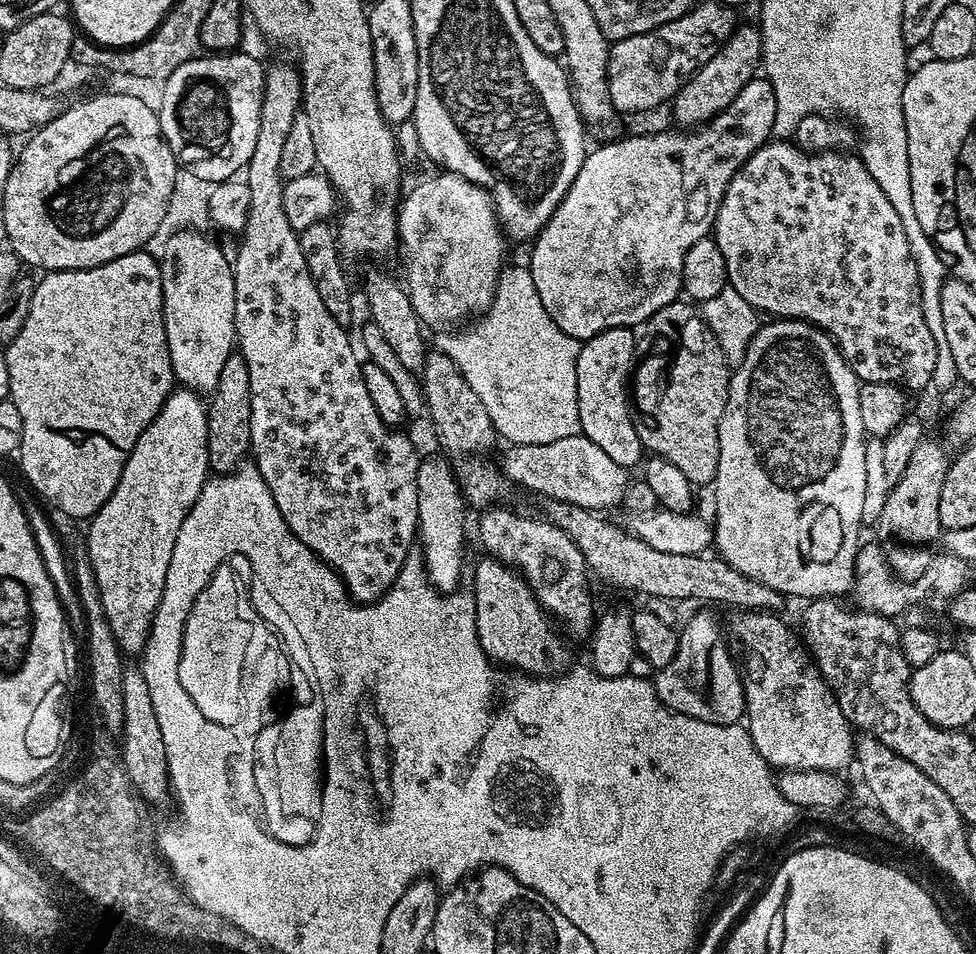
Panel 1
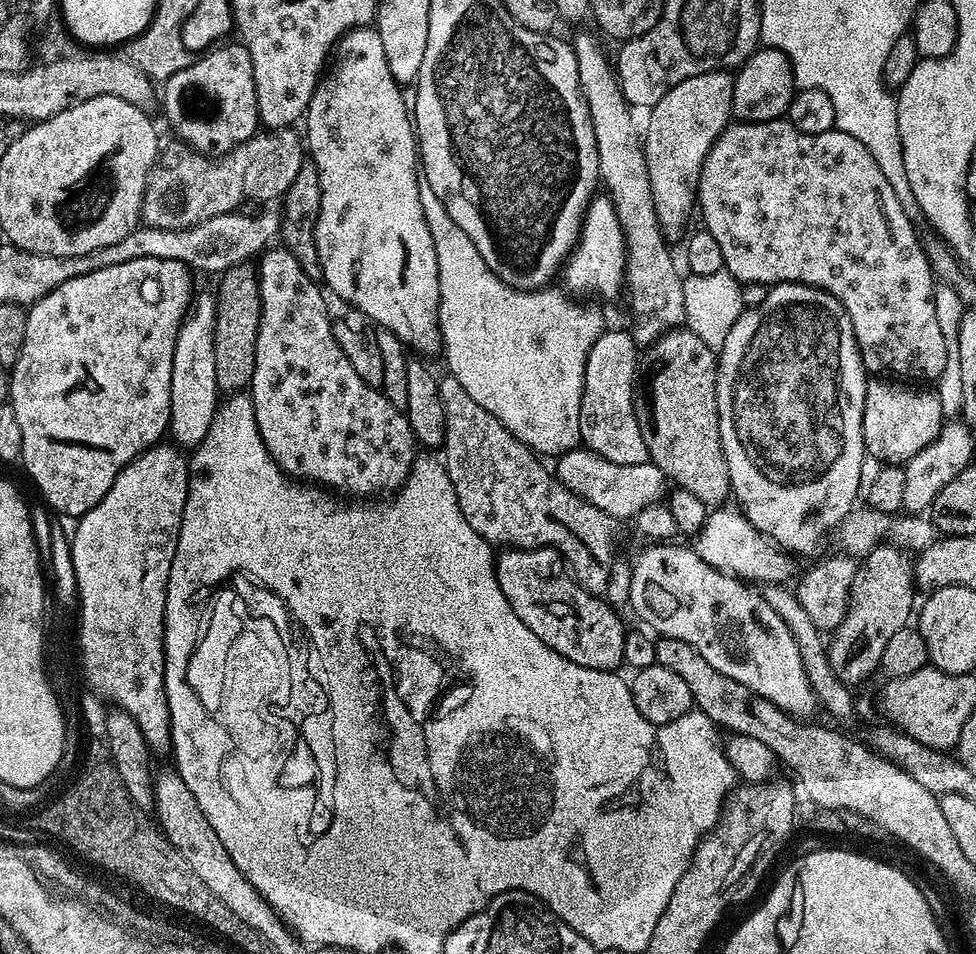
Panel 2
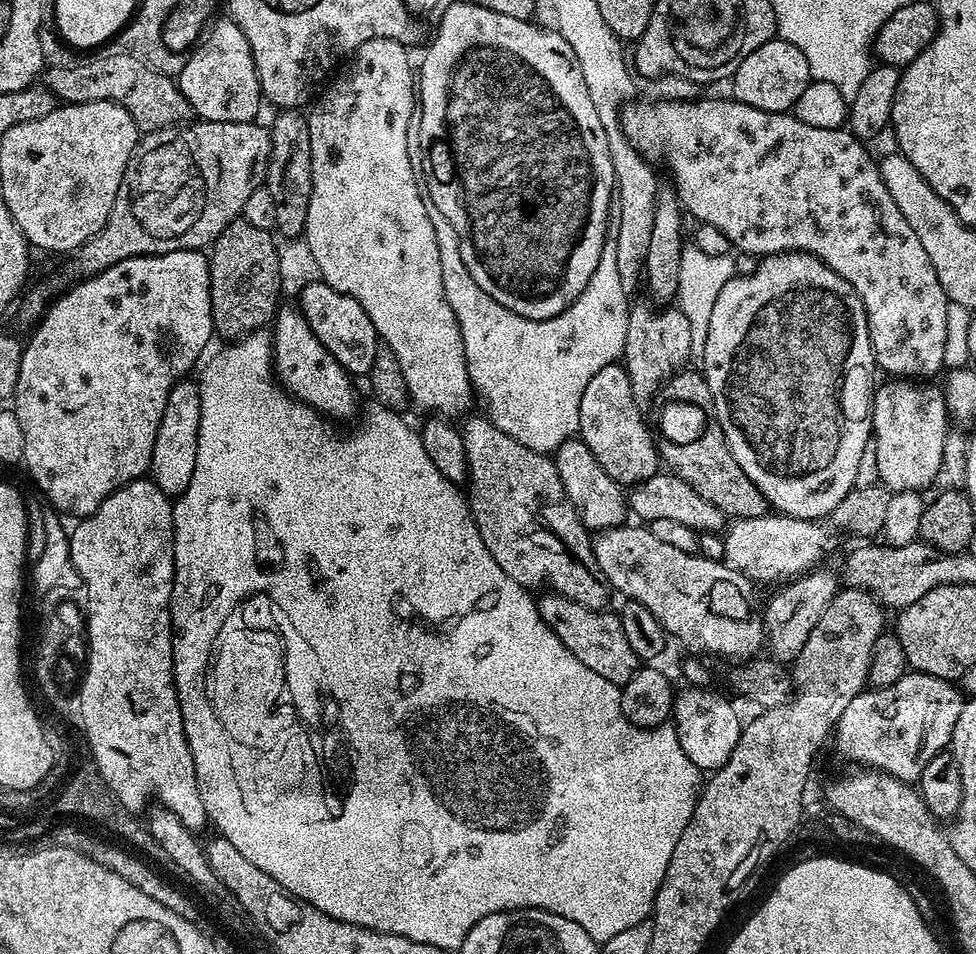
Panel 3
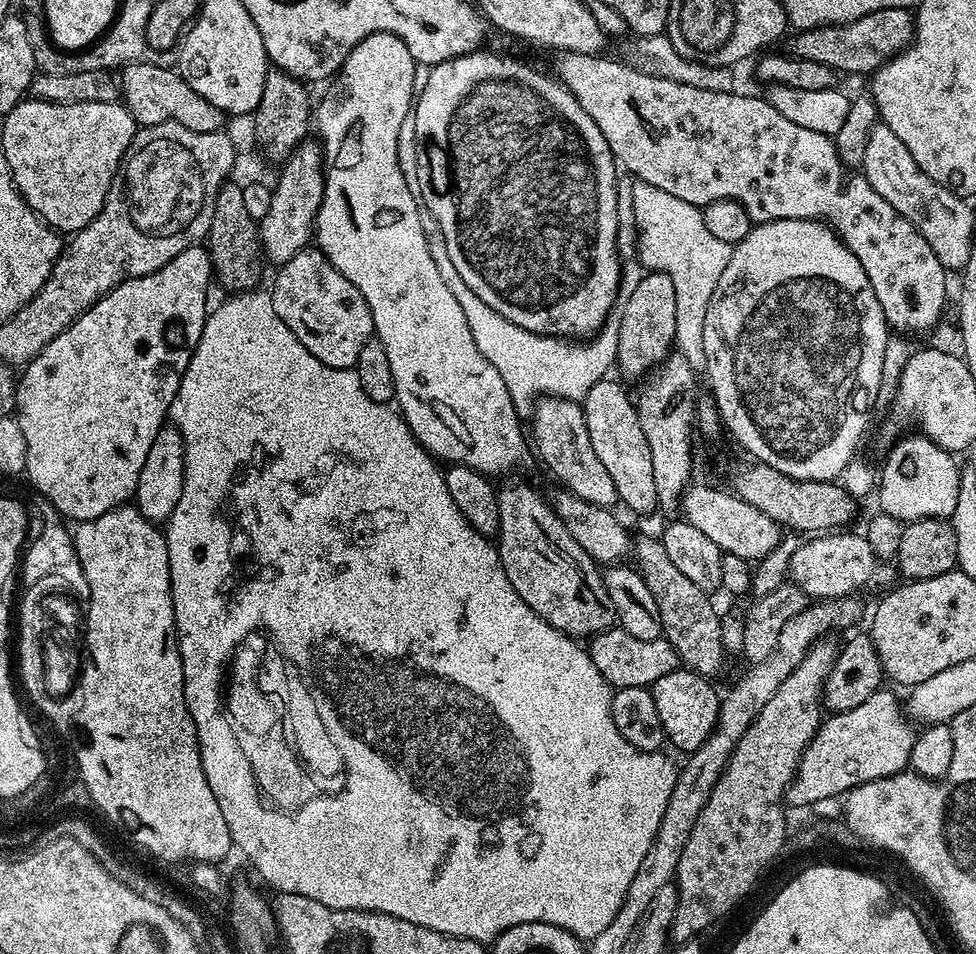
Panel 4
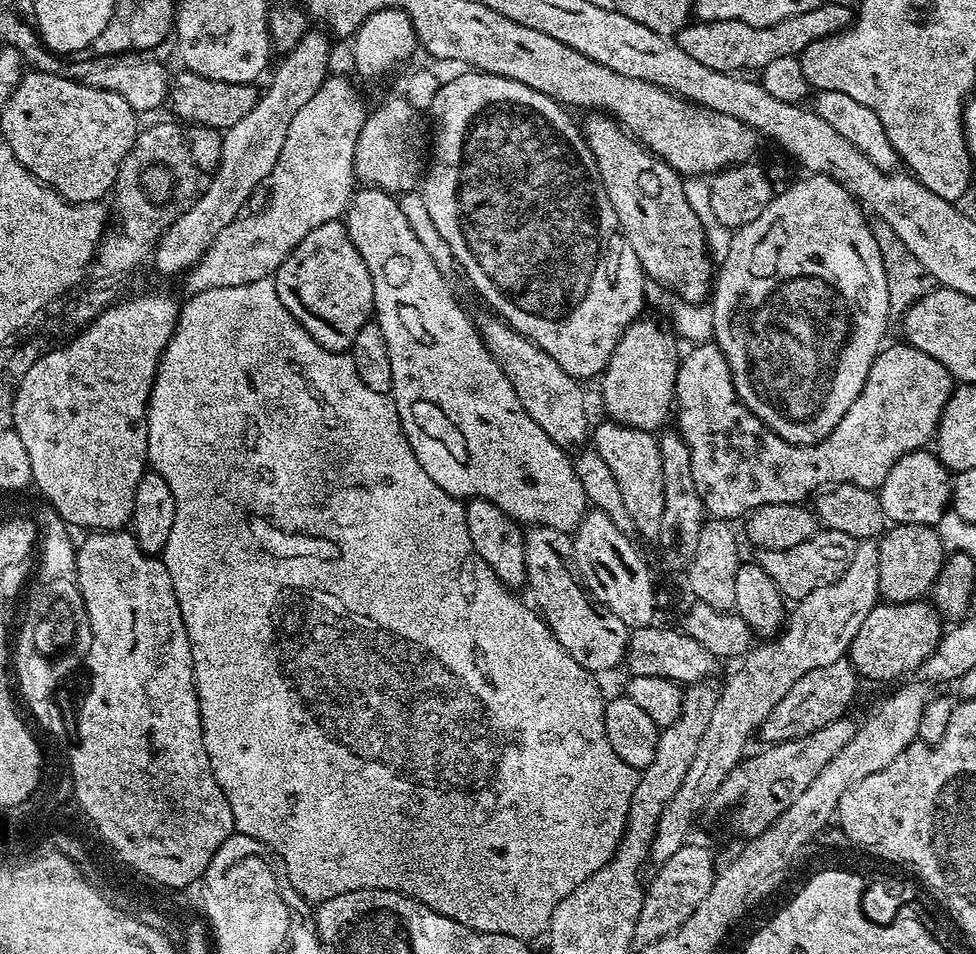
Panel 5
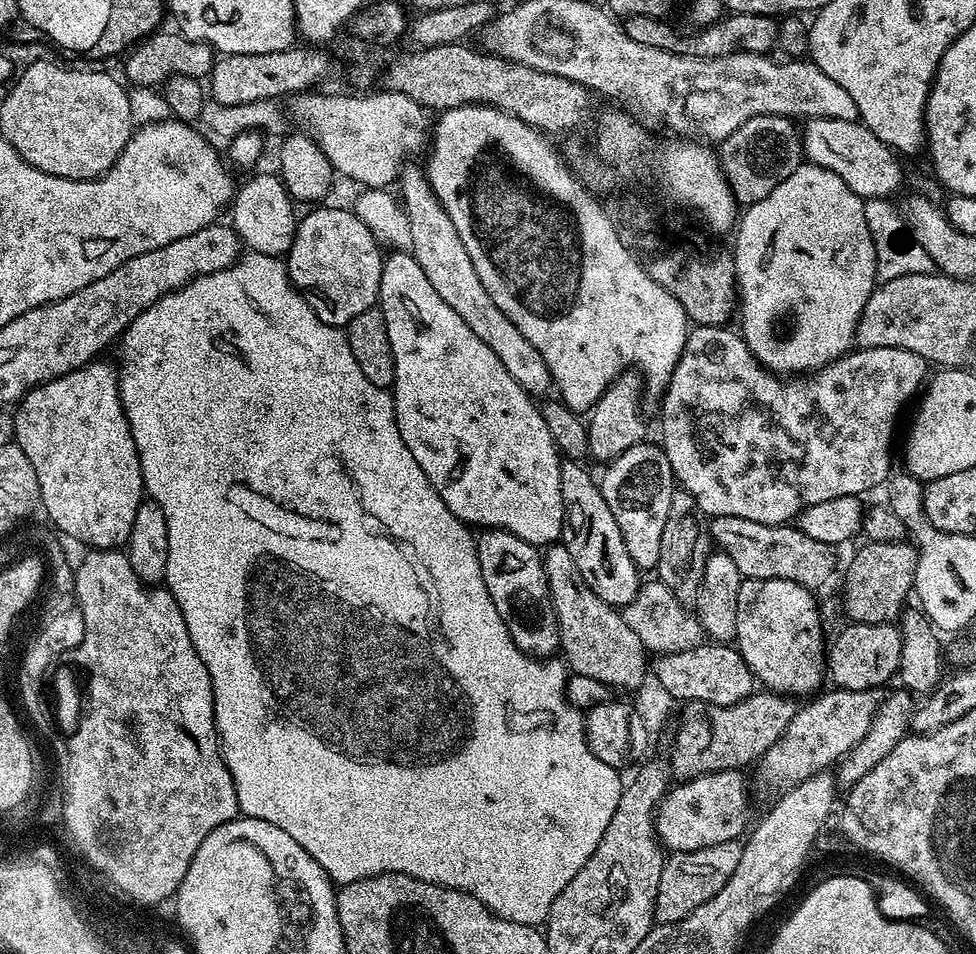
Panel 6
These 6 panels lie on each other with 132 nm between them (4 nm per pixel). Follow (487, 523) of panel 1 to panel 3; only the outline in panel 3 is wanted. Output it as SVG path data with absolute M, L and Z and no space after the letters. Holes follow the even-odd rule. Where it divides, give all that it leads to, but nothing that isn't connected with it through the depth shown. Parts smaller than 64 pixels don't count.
M547 594L536 600L536 609L540 612L540 620L558 634L562 646L582 662L594 674L606 678L606 682L623 685L630 682L636 669L641 667L641 660L630 650L630 642L626 642L626 630L622 630L619 615L612 610L587 608L565 596Z

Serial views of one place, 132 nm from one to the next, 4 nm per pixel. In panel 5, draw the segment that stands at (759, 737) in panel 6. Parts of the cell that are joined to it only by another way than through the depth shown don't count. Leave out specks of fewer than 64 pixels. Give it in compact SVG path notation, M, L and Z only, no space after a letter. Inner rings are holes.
M846 658L830 662L830 666L818 666L818 670L810 670L810 674L802 674L802 678L790 686L786 698L782 698L782 702L778 702L778 706L766 714L760 723L758 736L764 739L765 745L777 744L814 734L814 730L822 730L822 726L830 726L830 722L841 719L847 713L844 711L856 696L856 683L856 671Z

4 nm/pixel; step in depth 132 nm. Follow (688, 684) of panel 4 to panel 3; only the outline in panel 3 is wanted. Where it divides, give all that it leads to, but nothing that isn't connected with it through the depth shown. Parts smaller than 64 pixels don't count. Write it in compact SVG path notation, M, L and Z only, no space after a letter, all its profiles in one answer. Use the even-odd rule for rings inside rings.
M684 686L675 693L672 701L671 723L674 725L682 750L690 762L694 762L705 773L711 774L721 768L734 754L742 727L742 719L736 708L720 692L711 692L708 686Z

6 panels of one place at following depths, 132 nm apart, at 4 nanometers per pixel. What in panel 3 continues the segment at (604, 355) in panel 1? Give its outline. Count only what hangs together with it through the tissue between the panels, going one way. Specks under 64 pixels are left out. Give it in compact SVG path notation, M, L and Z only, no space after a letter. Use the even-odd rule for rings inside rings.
M623 363L602 366L586 390L582 390L578 436L594 454L598 466L621 486L635 486L661 471L662 461L653 429L644 421L645 413L634 402L628 372Z

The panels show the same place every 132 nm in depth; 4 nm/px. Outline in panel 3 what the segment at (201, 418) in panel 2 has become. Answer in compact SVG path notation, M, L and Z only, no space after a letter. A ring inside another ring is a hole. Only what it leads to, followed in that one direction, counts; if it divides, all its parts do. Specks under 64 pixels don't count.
M185 378L179 380L166 398L166 410L162 422L158 422L158 434L154 438L150 478L170 498L181 496L194 478L194 462L198 458L198 422L202 418L199 383Z

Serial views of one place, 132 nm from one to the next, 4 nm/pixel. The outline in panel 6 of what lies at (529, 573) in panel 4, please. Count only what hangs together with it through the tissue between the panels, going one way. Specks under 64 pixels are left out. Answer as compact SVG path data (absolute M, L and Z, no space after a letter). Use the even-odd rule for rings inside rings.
M563 542L553 543L543 553L543 557L548 594L552 602L552 609L556 612L556 625L560 635L559 651L562 656L564 652L563 659L566 661L567 667L572 672L586 674L586 678L596 678L607 688L636 690L650 672L650 660L647 660L649 657L646 655L646 649L642 646L638 634L634 634L634 630L630 630L630 626L626 626L623 615L617 609L602 602L602 598L598 598L598 594L594 594L594 590L590 590L590 586L586 586L586 582L582 582L582 574L578 574L578 566L574 566L574 558L570 558L570 550L566 550Z

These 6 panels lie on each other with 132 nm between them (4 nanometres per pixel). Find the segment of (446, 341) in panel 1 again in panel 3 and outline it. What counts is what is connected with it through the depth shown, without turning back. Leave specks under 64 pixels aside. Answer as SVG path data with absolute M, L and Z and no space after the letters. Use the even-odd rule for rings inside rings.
M425 199L424 205L426 218L430 218L434 226L434 238L438 238L442 286L460 327L468 373L473 385L478 386L479 399L481 396L492 407L491 415L500 416L496 417L500 427L506 434L520 439L522 446L535 452L555 453L564 442L579 433L582 390L586 390L586 382L590 382L590 378L594 378L602 366L615 364L624 355L630 292L622 286L622 277L618 274L618 242L615 235L609 234L604 239L598 270L590 274L586 290L578 294L576 301L554 318L531 320L522 318L522 314L514 314L514 310L506 310L502 302L494 302L494 298L490 298L490 294L486 294L486 290L482 290L482 286L470 278L470 270L466 270L466 262L462 262L462 250L458 250L458 234L454 234L454 226L446 222L442 210L438 210L432 200Z

